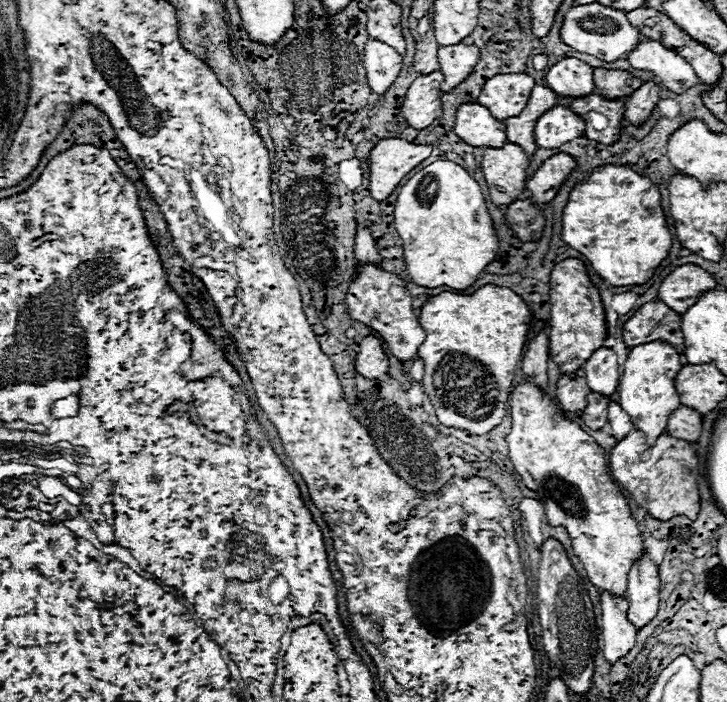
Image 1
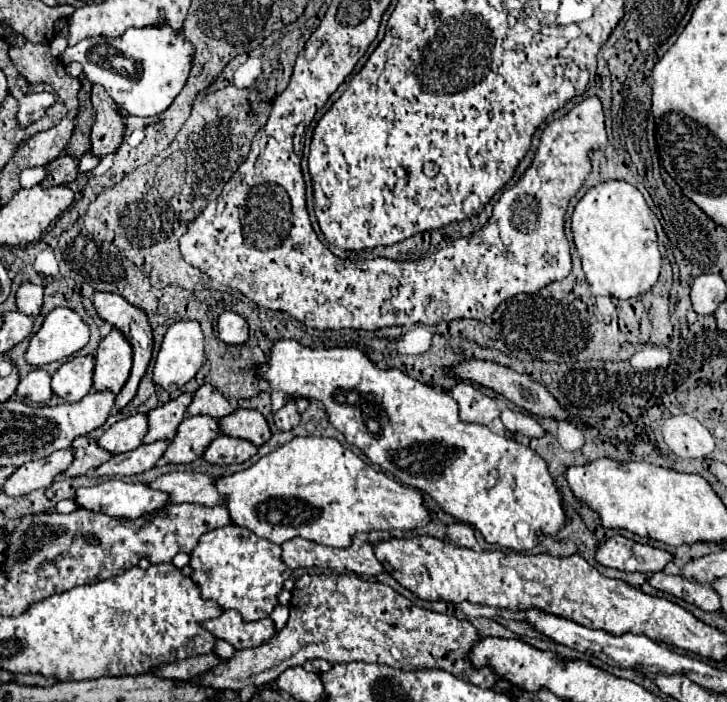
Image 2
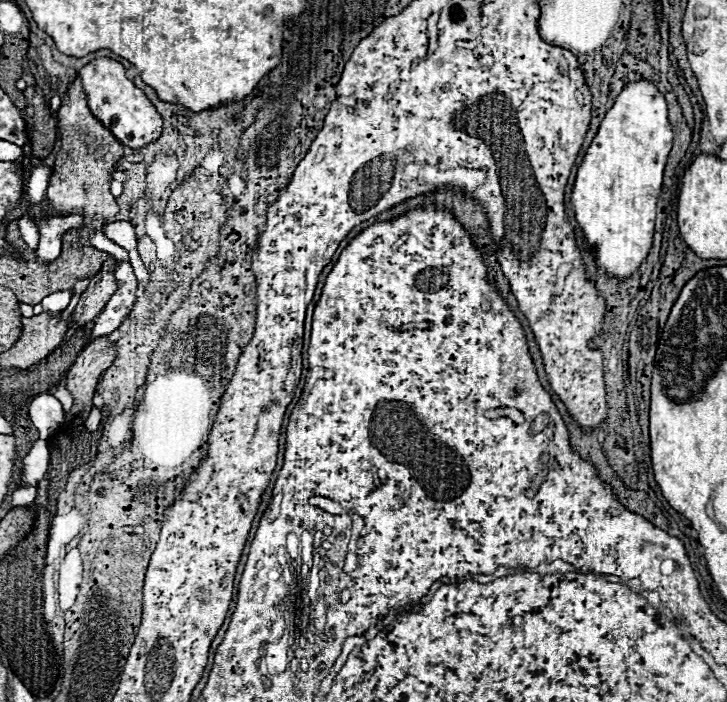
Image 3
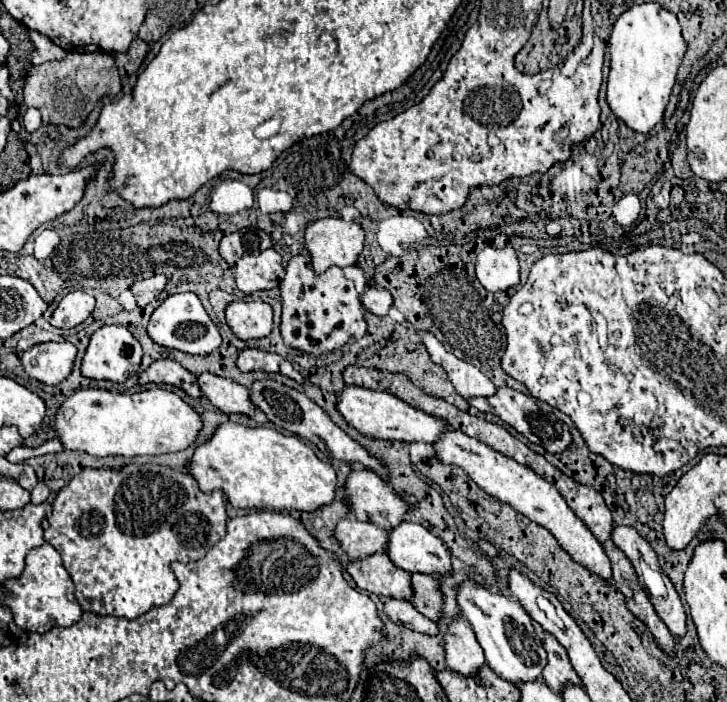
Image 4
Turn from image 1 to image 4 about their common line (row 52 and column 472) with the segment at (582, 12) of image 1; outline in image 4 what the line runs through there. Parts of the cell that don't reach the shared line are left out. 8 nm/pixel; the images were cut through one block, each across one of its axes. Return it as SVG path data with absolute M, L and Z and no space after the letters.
M464 582L458 588L458 604L462 616L470 622L480 646L484 648L488 666L504 680L512 682L514 686L536 682L542 676L546 666L546 650L542 640L538 640L536 630L532 626L532 618L526 610L512 598L506 598L494 590L482 590L472 582Z

